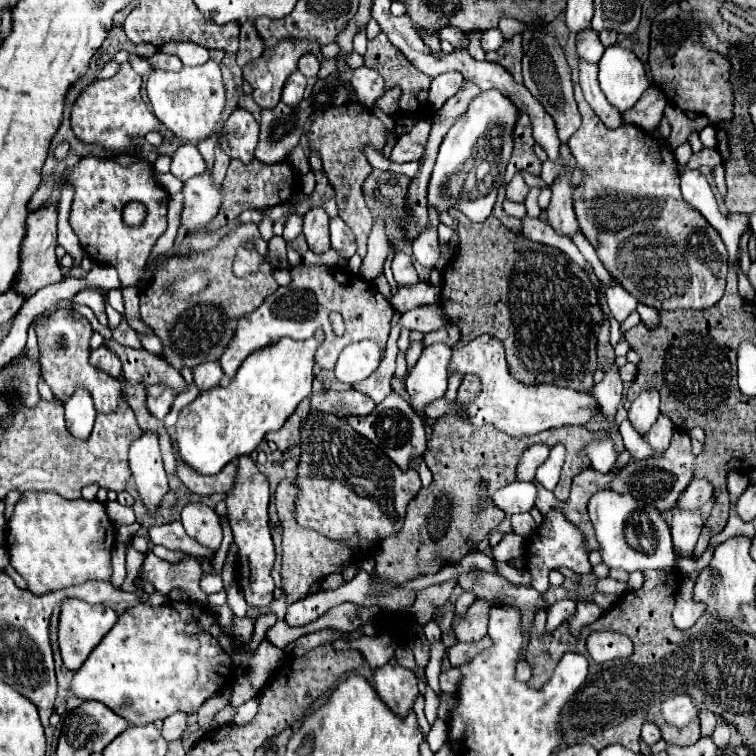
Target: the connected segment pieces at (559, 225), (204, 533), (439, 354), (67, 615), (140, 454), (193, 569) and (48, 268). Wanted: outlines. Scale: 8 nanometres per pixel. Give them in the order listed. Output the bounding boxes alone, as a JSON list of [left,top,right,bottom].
[[546,172,580,238],[182,504,222,550],[404,342,450,418],[58,598,118,672],[130,432,170,516],[142,552,206,604],[14,204,64,296]]

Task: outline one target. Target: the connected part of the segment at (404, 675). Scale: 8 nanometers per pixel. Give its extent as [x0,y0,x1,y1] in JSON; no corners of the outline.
[374,664,420,718]

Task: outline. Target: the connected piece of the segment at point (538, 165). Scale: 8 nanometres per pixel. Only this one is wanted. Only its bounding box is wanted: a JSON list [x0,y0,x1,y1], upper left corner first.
[508,110,542,176]

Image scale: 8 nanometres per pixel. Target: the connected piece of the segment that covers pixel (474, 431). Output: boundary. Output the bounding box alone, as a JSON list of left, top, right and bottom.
[376,414,596,588]

